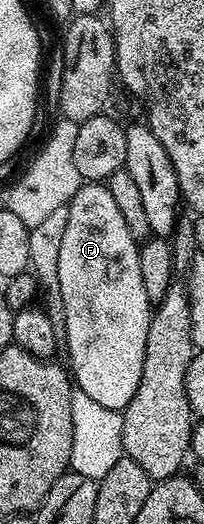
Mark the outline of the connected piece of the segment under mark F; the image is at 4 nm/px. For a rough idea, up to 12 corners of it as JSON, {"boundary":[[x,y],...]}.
{"boundary":[[82,182],[57,247],[76,390],[124,412],[151,314],[139,243]]}

